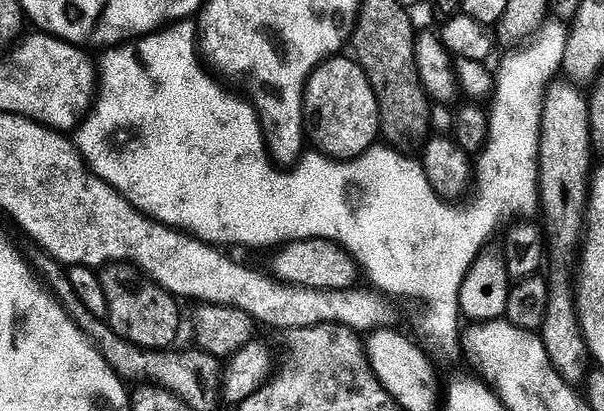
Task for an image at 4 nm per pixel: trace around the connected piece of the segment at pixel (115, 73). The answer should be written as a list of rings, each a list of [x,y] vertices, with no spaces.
[[[175,21],[165,27],[160,31],[155,31],[153,35],[143,35],[142,38],[136,39],[133,41],[127,41],[117,47],[111,47],[109,49],[103,50],[101,52],[102,55],[102,63],[100,59],[100,90],[97,92],[96,98],[86,116],[85,119],[82,120],[80,126],[76,131],[76,146],[78,152],[81,153],[83,159],[86,160],[87,167],[90,168],[94,174],[99,175],[101,179],[104,180],[108,185],[112,185],[114,188],[118,190],[134,208],[143,215],[151,218],[157,219],[160,223],[165,223],[166,226],[172,227],[175,229],[181,229],[183,232],[189,233],[194,236],[195,239],[200,239],[203,242],[207,242],[211,245],[226,245],[222,243],[240,243],[244,247],[274,247],[273,249],[281,248],[283,245],[287,243],[299,243],[302,239],[332,239],[337,240],[338,243],[341,244],[341,247],[350,253],[350,255],[354,258],[355,262],[358,264],[359,268],[364,272],[365,278],[366,275],[371,279],[369,281],[375,288],[378,288],[380,291],[385,292],[387,295],[391,297],[398,297],[398,295],[404,295],[410,299],[420,299],[424,306],[426,306],[426,312],[422,315],[422,324],[419,325],[418,331],[423,335],[423,339],[420,339],[421,346],[425,347],[438,347],[438,351],[454,351],[454,340],[460,337],[460,330],[458,330],[458,319],[460,320],[460,310],[458,304],[458,298],[461,293],[461,285],[465,280],[466,274],[468,274],[470,265],[472,260],[475,258],[476,249],[481,249],[485,247],[487,244],[491,242],[492,237],[490,234],[494,231],[494,215],[502,215],[505,213],[509,207],[522,207],[526,202],[529,201],[530,198],[535,198],[536,195],[536,184],[538,182],[538,134],[540,133],[540,129],[542,128],[542,105],[546,98],[546,88],[550,86],[552,80],[562,71],[562,62],[564,61],[564,50],[558,49],[548,49],[547,47],[529,47],[529,45],[523,46],[521,49],[515,50],[518,51],[515,55],[510,55],[506,60],[502,63],[502,68],[497,68],[496,71],[496,82],[494,85],[494,94],[492,96],[492,104],[494,103],[494,108],[489,108],[489,126],[490,133],[487,137],[487,141],[485,146],[482,148],[480,154],[476,159],[476,183],[478,179],[478,196],[475,197],[474,200],[470,203],[470,208],[466,207],[458,207],[462,205],[455,205],[453,202],[447,201],[442,198],[442,196],[437,195],[432,189],[432,185],[428,181],[428,177],[426,176],[426,171],[422,167],[421,162],[417,158],[411,157],[409,154],[396,151],[393,147],[389,145],[375,145],[369,147],[365,153],[363,153],[360,157],[356,157],[355,159],[347,159],[345,161],[335,161],[333,159],[326,158],[325,155],[321,153],[313,153],[314,155],[309,155],[309,153],[303,154],[301,158],[299,158],[298,162],[293,164],[289,169],[279,169],[272,162],[269,154],[268,148],[266,146],[266,140],[264,138],[264,132],[262,129],[262,123],[258,119],[258,113],[254,110],[253,106],[245,98],[237,99],[234,95],[229,95],[228,92],[225,91],[224,88],[220,87],[211,77],[211,72],[207,70],[205,66],[200,62],[200,36],[196,30],[195,24],[190,21]]]

